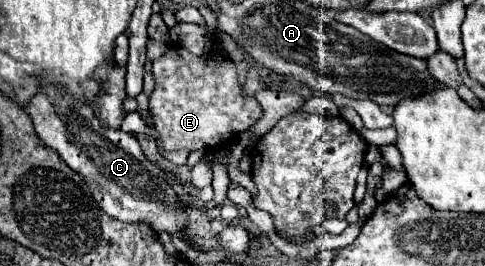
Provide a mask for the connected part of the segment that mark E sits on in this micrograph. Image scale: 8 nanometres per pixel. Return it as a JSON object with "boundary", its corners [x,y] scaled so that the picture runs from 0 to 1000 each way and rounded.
{"boundary":[[[348,169],[348,184],[315,229],[315,289],[320,289],[320,335],[307,365],[307,417],[315,447],[315,477],[324,485],[324,553],[340,568],[410,568],[410,560],[435,560],[447,553],[472,523],[489,523],[480,500],[509,492],[542,425],[538,395],[526,365],[497,350],[497,312],[489,297],[485,237],[472,222],[447,222],[443,207],[398,207],[381,177]]]}

